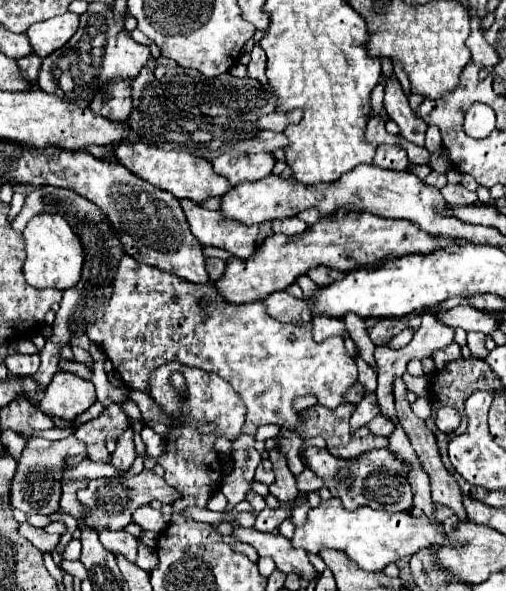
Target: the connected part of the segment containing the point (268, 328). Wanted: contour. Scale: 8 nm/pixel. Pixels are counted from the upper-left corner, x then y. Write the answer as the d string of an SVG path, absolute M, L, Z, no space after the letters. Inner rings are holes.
M123 255L123 259L119 261L113 279L111 301L103 317L87 329L87 335L95 345L99 345L105 351L107 359L113 363L113 369L121 375L125 385L135 391L149 394L151 371L171 361L219 373L225 381L233 385L233 389L245 401L247 415L241 431L245 435L255 435L257 427L267 423L275 423L281 427L297 425L299 415L293 411L293 401L307 393L315 393L319 405L335 409L341 403L345 403L343 393L357 381L357 365L347 355L341 337L329 337L323 343L315 343L307 327L281 323L269 317L263 301L253 301L245 305L227 303L213 287L213 283L194 284L177 279L175 275L139 263L129 255ZM199 299L211 299L211 311L203 311L203 307L199 307Z

